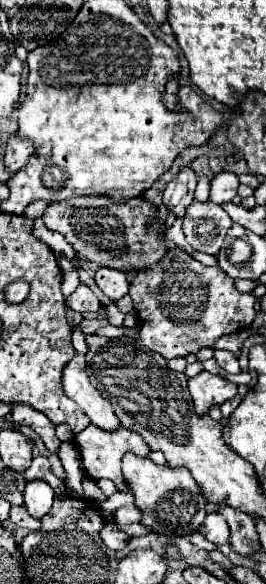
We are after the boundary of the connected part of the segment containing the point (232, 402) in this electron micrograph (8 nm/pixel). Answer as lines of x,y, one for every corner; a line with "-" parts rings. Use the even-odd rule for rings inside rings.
237,394
236,396
234,396
234,398
230,399
230,400
226,401
224,404
222,404
221,412
223,414
223,417
220,420
220,423
223,426
227,425
230,414
236,409
236,407
238,406
238,404
240,404
242,399
243,398
239,394

